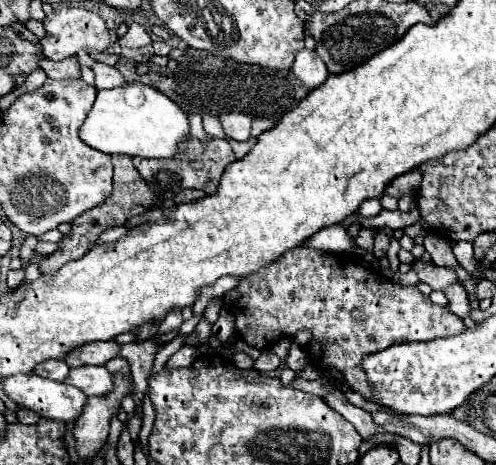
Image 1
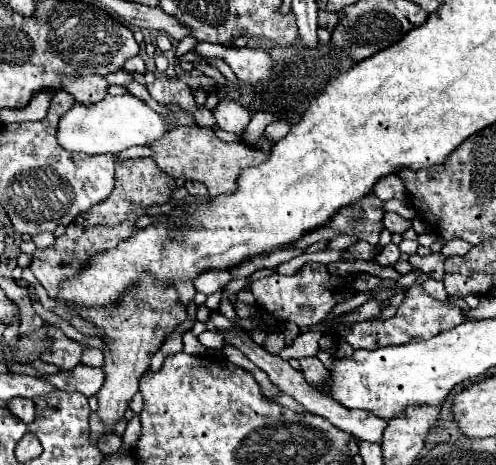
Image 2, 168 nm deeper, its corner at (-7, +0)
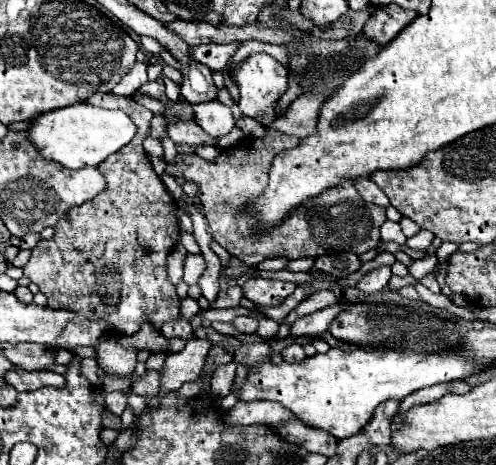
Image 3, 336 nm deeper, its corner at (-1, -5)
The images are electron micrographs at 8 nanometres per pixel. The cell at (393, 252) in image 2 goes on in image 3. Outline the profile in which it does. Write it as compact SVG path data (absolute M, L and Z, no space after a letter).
M378 267L374 271L370 271L368 275L362 277L362 281L358 283L358 289L362 293L376 293L376 291L382 291L388 281L390 281L390 267Z

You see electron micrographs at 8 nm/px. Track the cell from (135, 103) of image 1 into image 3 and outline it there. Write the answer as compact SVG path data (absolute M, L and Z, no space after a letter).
M76 103L70 107L36 115L26 131L30 143L34 143L34 147L42 157L52 159L68 169L100 165L108 155L116 153L126 143L130 143L134 133L136 127L124 111L108 111L94 107L90 103Z

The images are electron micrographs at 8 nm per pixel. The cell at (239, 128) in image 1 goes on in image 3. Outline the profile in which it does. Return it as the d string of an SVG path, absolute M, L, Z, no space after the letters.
M208 101L192 105L198 125L210 135L210 137L222 137L228 135L234 129L234 117L230 107L222 105L220 101Z

